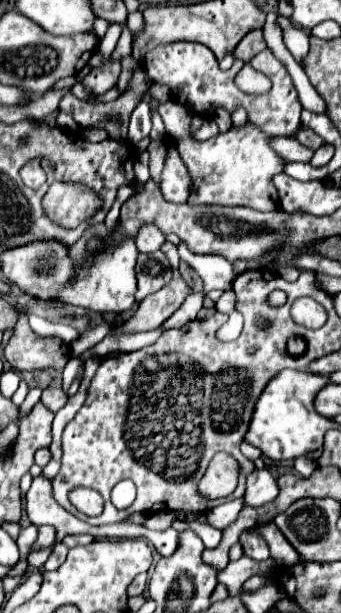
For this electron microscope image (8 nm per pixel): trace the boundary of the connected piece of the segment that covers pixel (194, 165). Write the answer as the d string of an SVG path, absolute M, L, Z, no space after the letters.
M170 100L158 106L158 112L166 124L166 132L178 140L178 152L188 166L194 182L194 192L188 204L216 204L216 206L248 206L260 212L270 212L278 208L278 194L272 186L272 176L282 172L284 160L268 146L268 136L256 130L256 126L246 124L244 128L230 128L206 142L192 138L190 130L182 126L186 120L186 110L178 102Z

